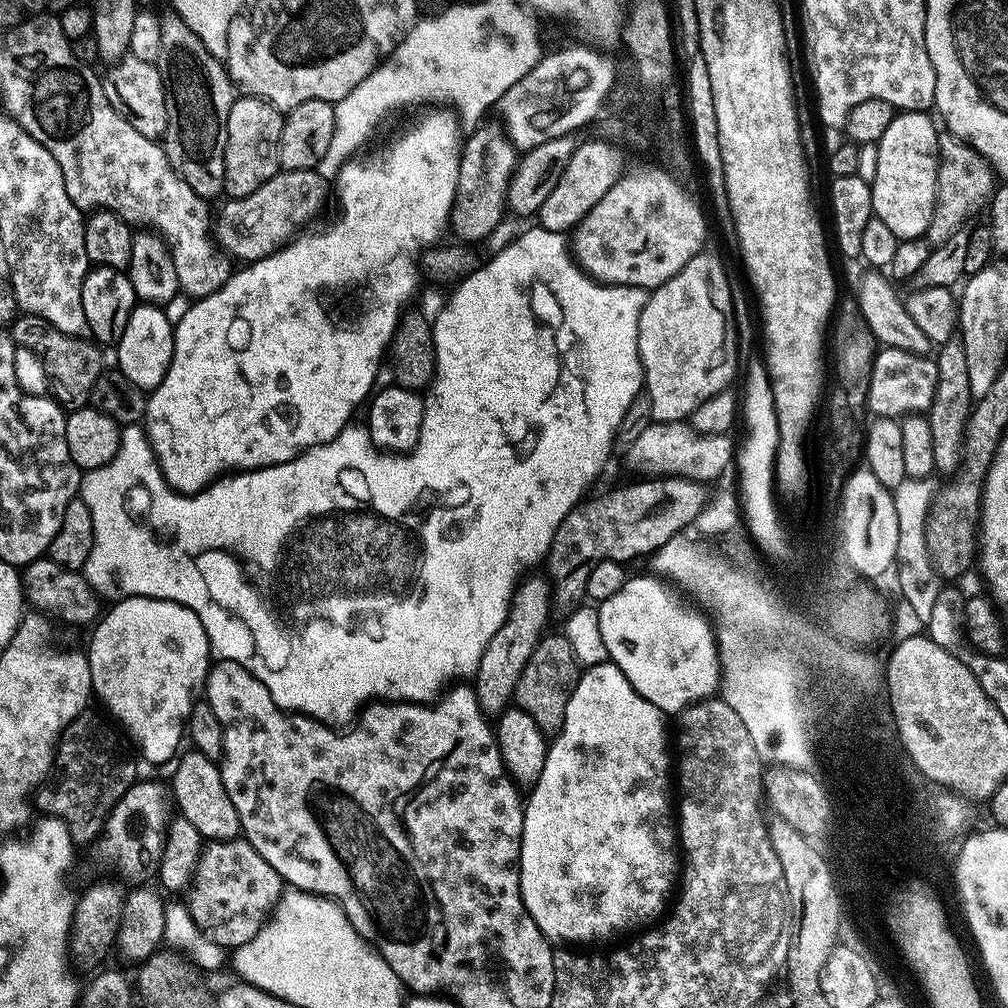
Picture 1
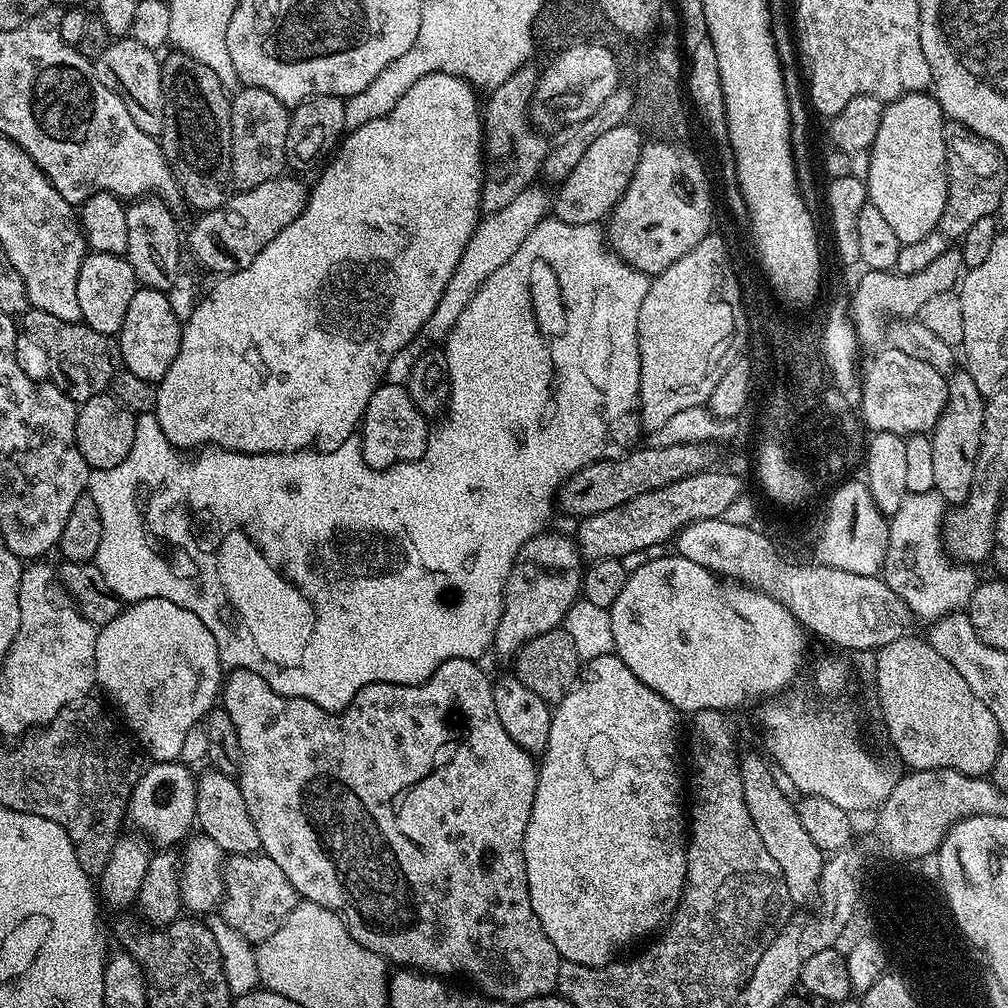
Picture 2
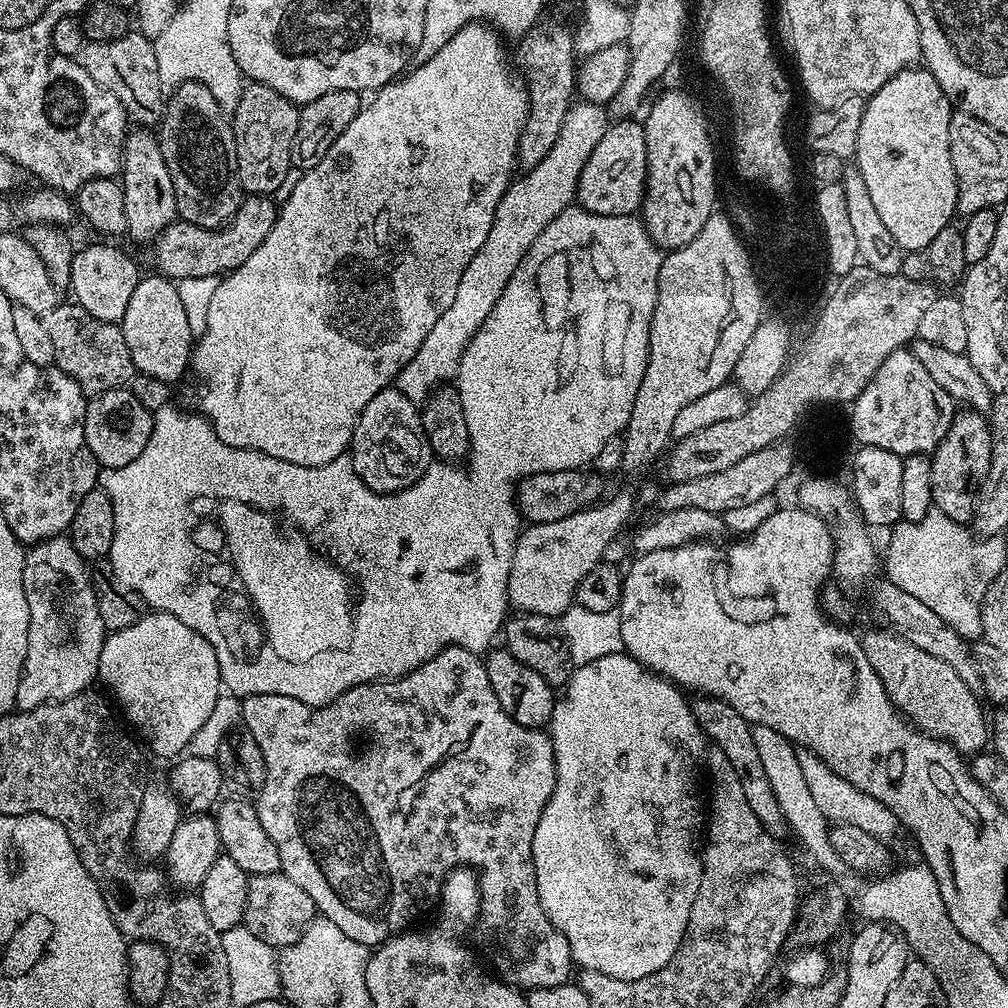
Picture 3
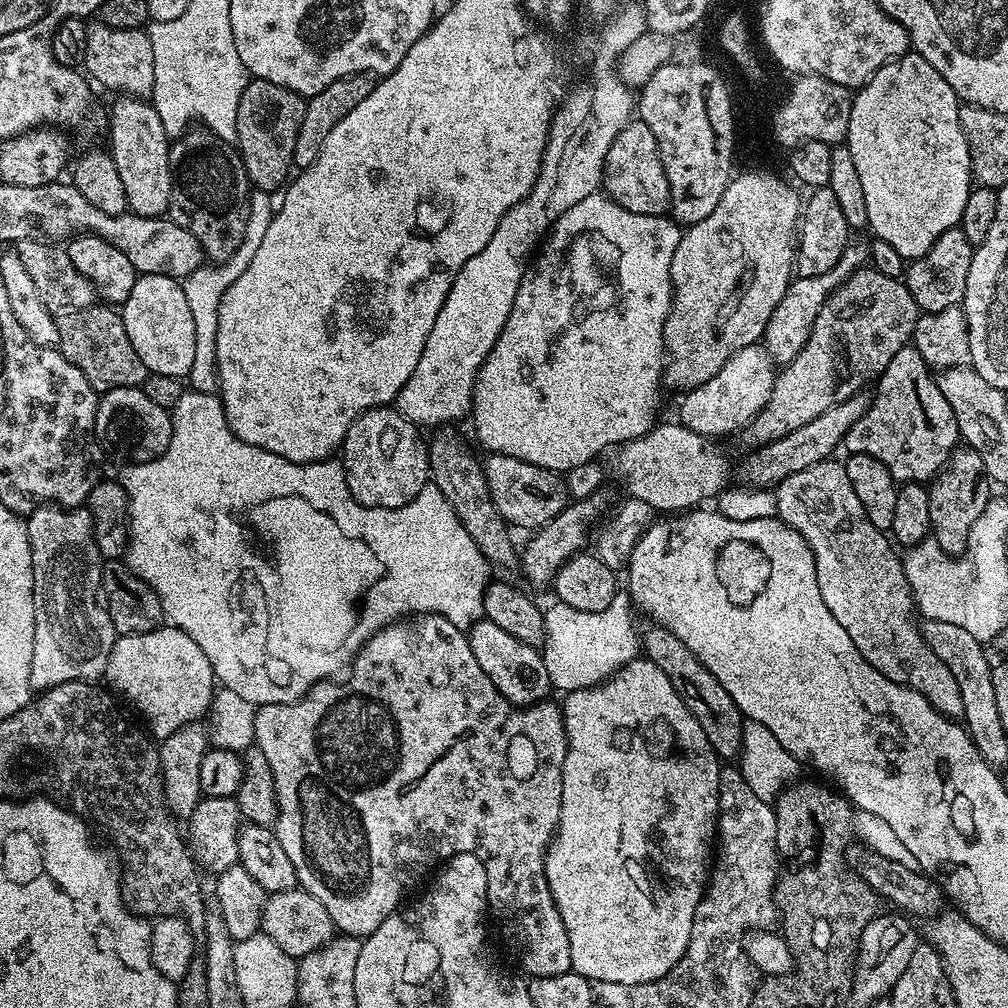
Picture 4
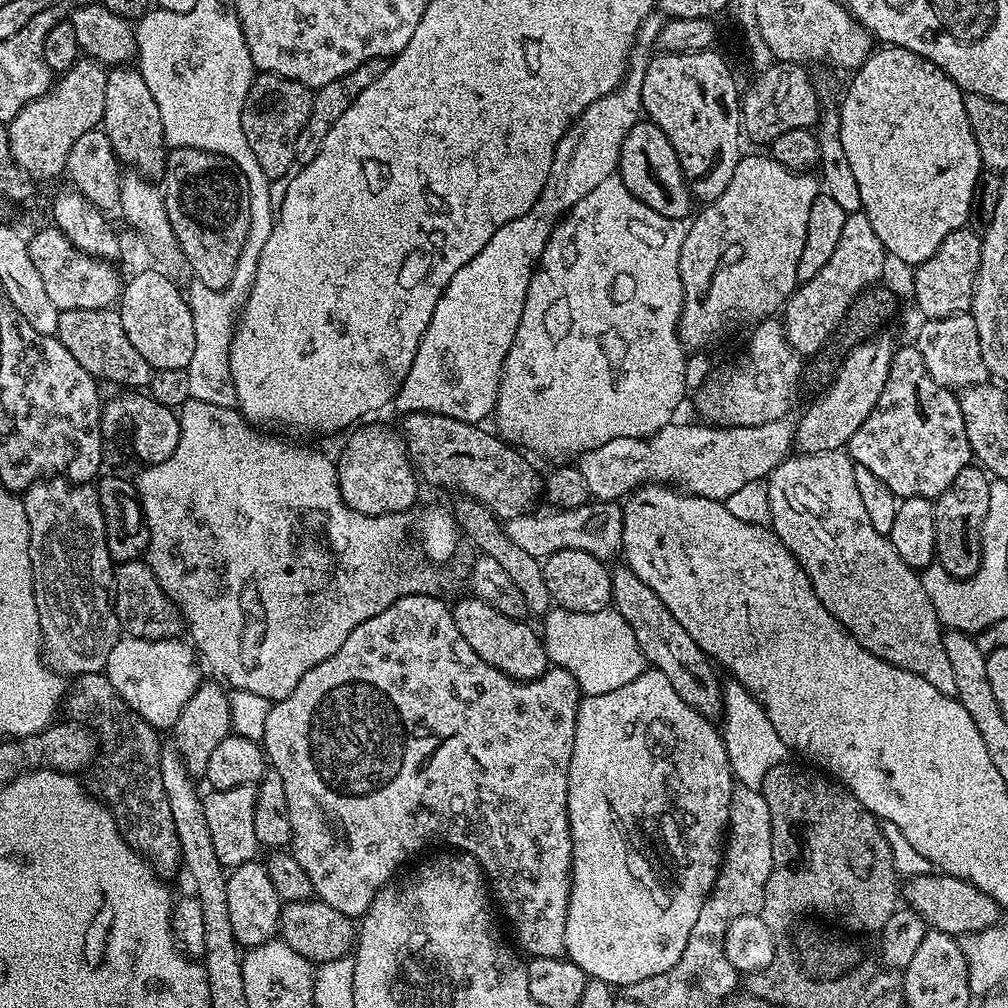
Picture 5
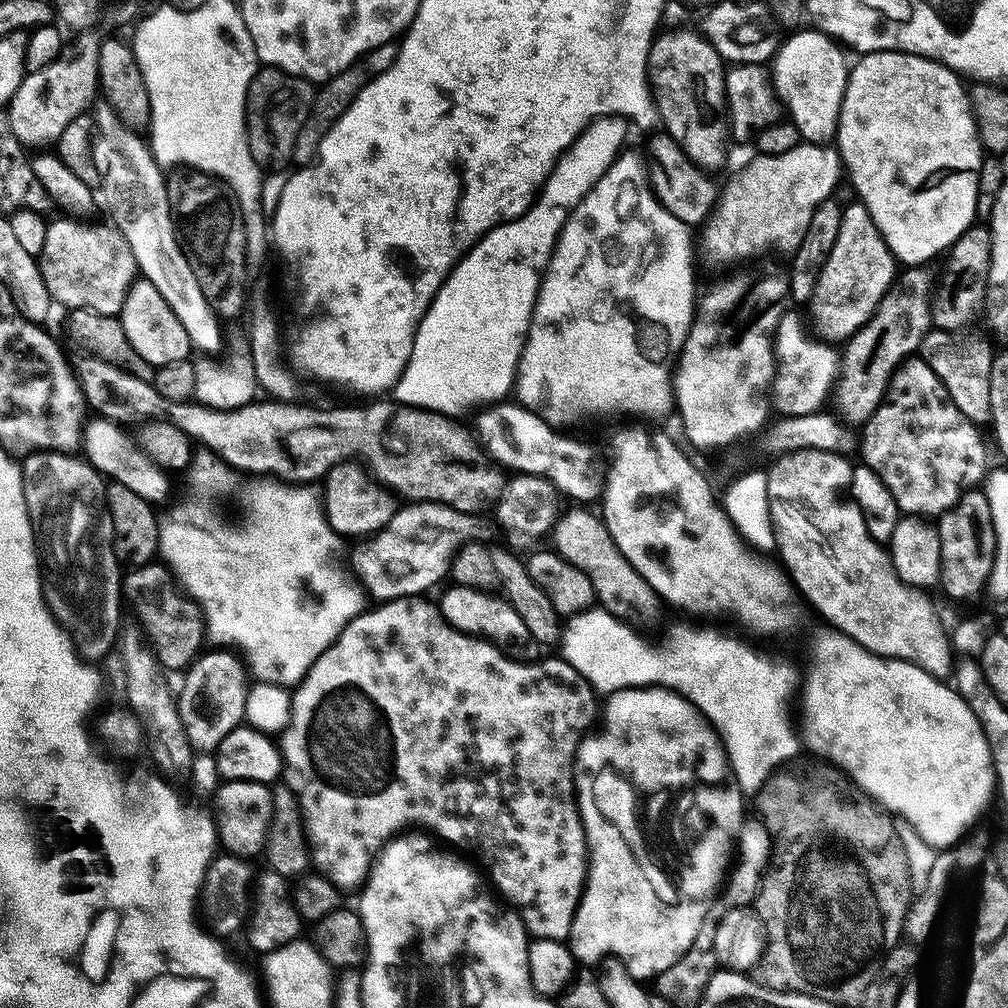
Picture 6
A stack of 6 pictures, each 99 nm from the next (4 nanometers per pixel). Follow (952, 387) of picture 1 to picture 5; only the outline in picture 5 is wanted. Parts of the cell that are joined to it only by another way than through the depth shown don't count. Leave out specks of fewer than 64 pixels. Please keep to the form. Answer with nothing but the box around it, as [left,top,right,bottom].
[934,466,990,580]

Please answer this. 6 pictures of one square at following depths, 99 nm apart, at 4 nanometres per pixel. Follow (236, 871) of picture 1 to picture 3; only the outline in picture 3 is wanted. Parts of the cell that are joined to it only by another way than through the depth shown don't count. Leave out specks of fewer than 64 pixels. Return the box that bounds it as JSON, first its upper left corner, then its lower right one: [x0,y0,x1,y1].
[243,871,317,950]

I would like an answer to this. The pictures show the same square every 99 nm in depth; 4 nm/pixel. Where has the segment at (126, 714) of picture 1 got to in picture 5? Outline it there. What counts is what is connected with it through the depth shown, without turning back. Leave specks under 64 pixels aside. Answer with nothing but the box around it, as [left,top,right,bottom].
[104,635,202,730]

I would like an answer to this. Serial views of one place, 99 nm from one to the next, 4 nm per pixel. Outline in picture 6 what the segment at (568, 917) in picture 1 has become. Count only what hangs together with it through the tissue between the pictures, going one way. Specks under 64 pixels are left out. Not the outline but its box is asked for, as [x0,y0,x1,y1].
[570,686,746,982]

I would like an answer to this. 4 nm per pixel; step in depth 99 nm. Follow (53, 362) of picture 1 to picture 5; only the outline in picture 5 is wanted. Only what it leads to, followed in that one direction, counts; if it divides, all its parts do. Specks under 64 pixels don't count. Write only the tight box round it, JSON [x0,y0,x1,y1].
[55,307,154,390]

